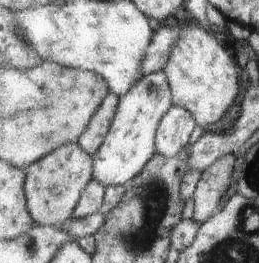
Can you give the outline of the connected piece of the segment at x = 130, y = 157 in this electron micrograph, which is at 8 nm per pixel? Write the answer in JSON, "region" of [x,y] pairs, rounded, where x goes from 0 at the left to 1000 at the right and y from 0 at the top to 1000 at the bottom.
{"region":[[[637,266],[564,285],[510,346],[471,361],[409,540],[367,593],[367,677],[413,711],[483,711],[544,665],[610,582],[606,510],[625,452],[653,433],[672,399],[668,335]]]}

